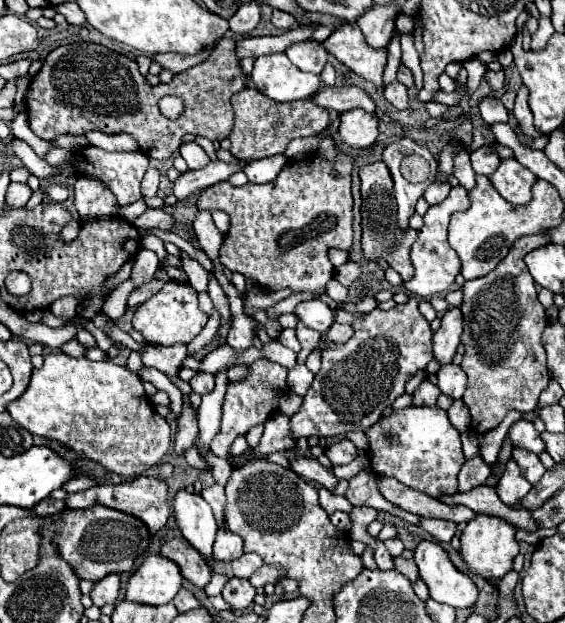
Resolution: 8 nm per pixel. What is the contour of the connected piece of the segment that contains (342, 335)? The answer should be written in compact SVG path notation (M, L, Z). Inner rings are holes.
M333 323L333 327L329 329L329 333L321 339L321 343L317 345L317 349L323 349L325 343L345 343L353 337L353 327L351 325L341 325L341 323Z

